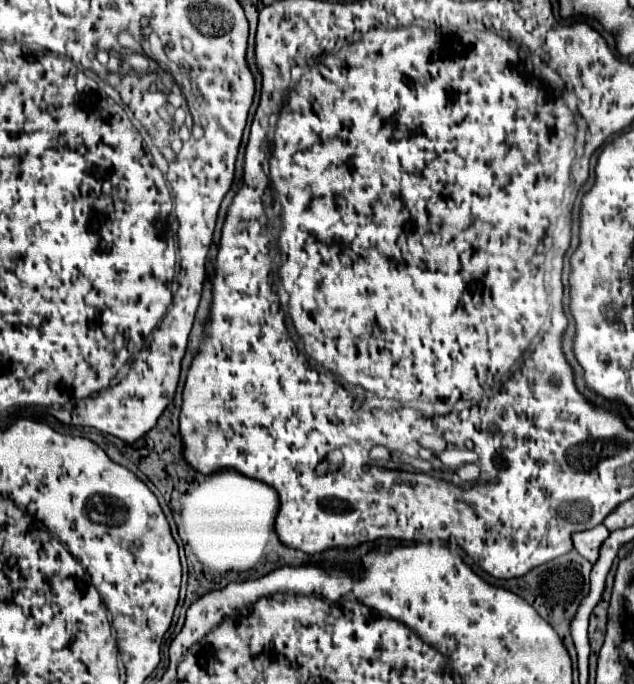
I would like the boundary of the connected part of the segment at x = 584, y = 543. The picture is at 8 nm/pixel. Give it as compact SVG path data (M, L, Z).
M597 525L589 531L581 531L581 533L575 533L573 535L573 543L575 543L575 549L589 561L589 563L595 563L597 557L599 557L599 549L603 545L603 541L609 537L609 529L605 525Z

